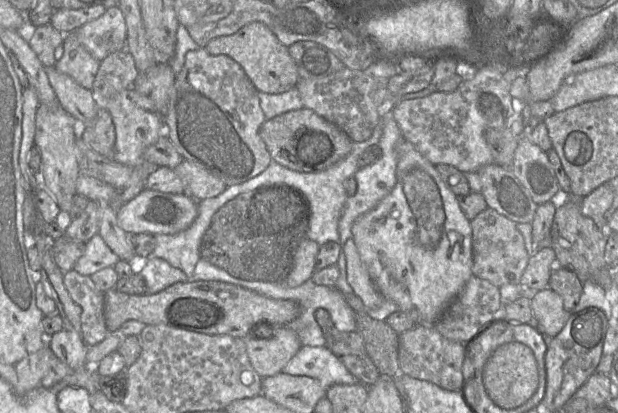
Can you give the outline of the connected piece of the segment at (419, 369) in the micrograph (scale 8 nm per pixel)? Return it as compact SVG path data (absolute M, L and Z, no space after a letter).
M419 324L399 334L398 354L400 373L431 382L445 390L461 391L466 344L443 337L434 325Z

